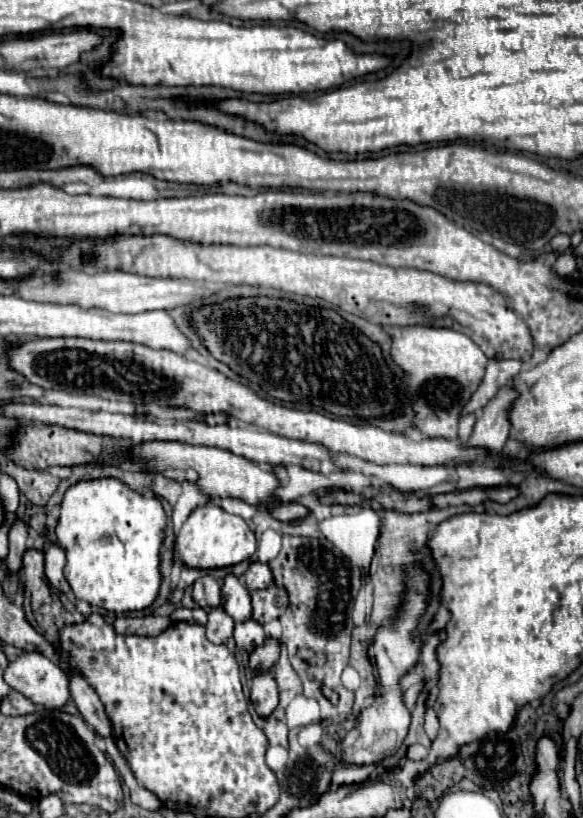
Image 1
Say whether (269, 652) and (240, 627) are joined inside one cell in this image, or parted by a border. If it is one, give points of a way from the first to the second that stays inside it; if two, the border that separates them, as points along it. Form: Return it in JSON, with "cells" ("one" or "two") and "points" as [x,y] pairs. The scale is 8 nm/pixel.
{"cells":"two","points":[[248,655],[251,652],[253,652],[253,650],[257,648],[257,646],[262,646],[268,637]]}

